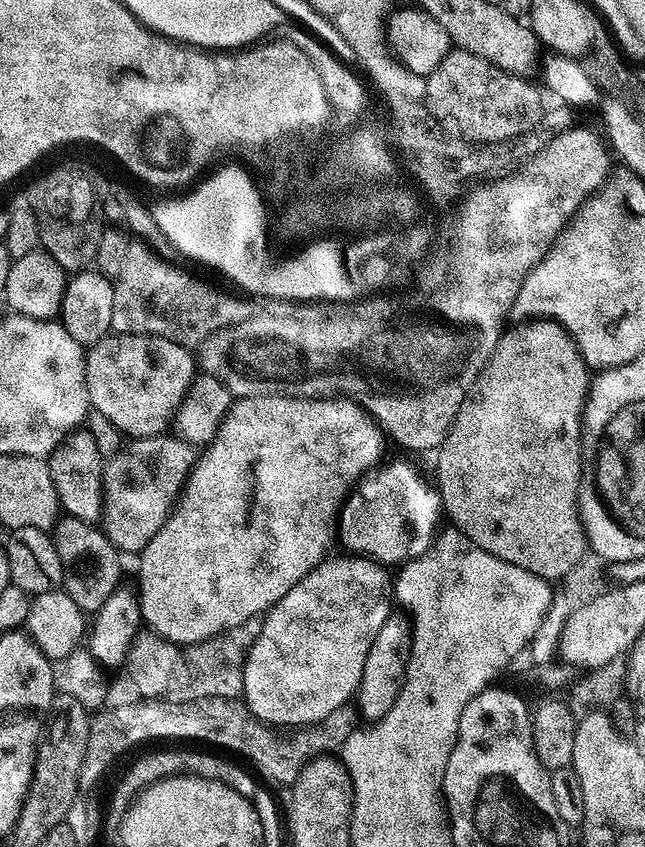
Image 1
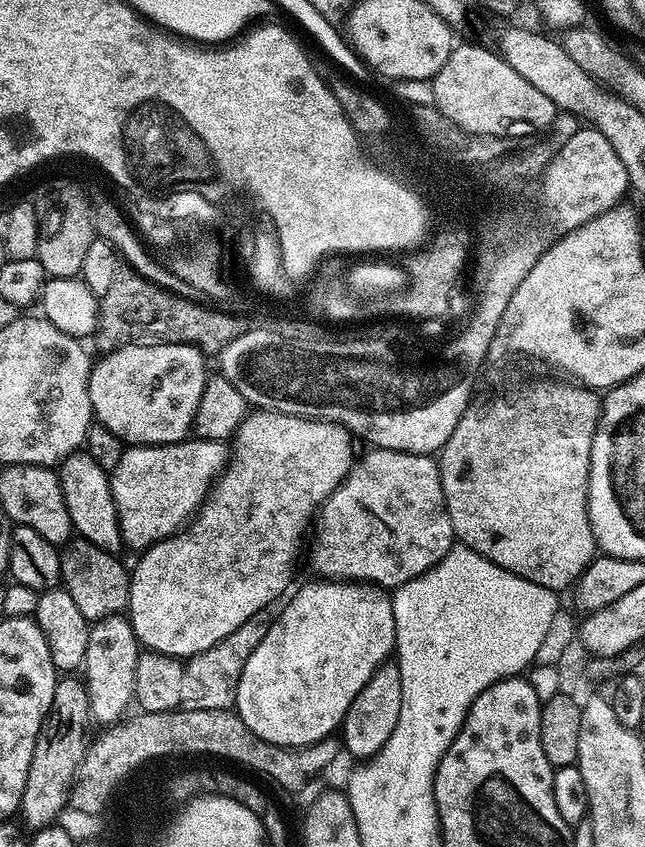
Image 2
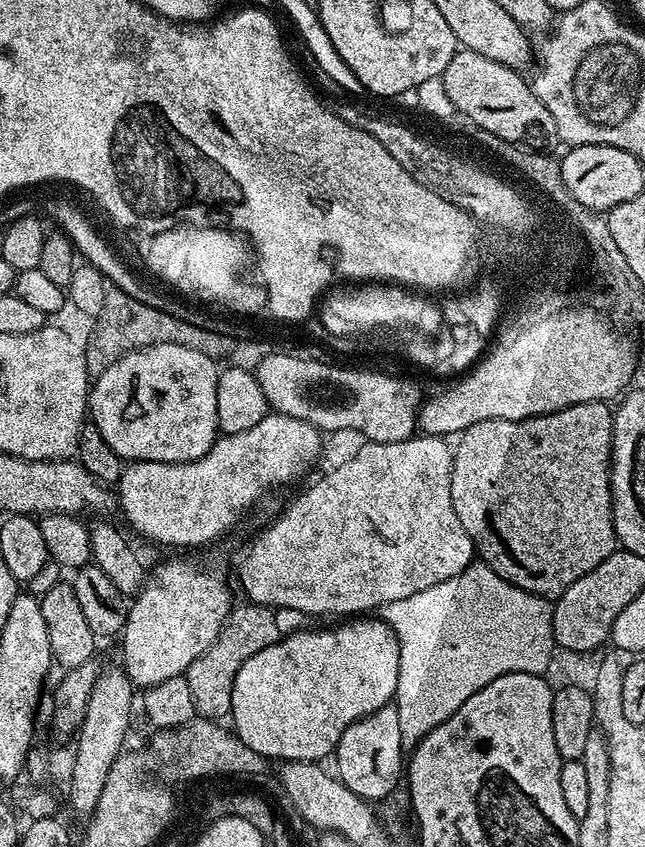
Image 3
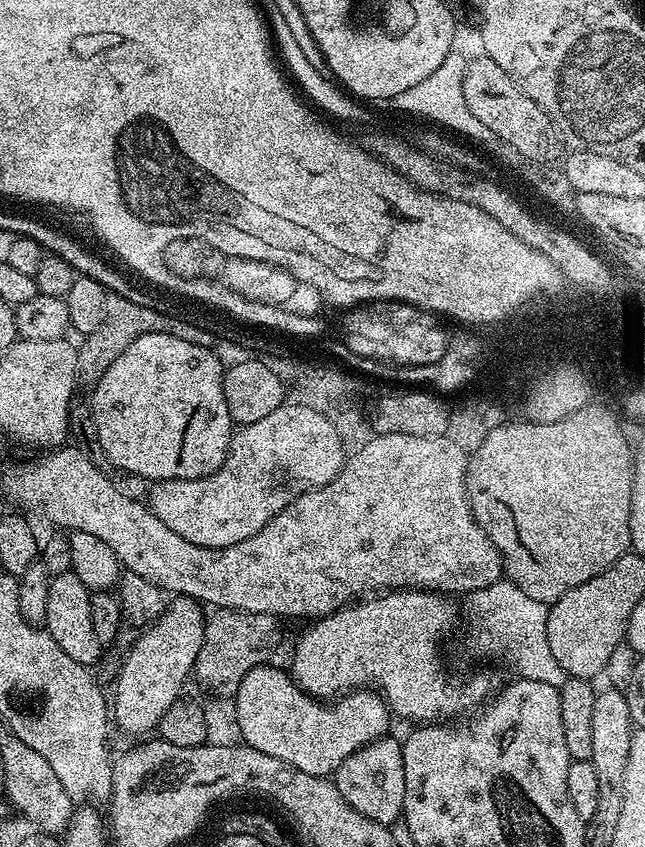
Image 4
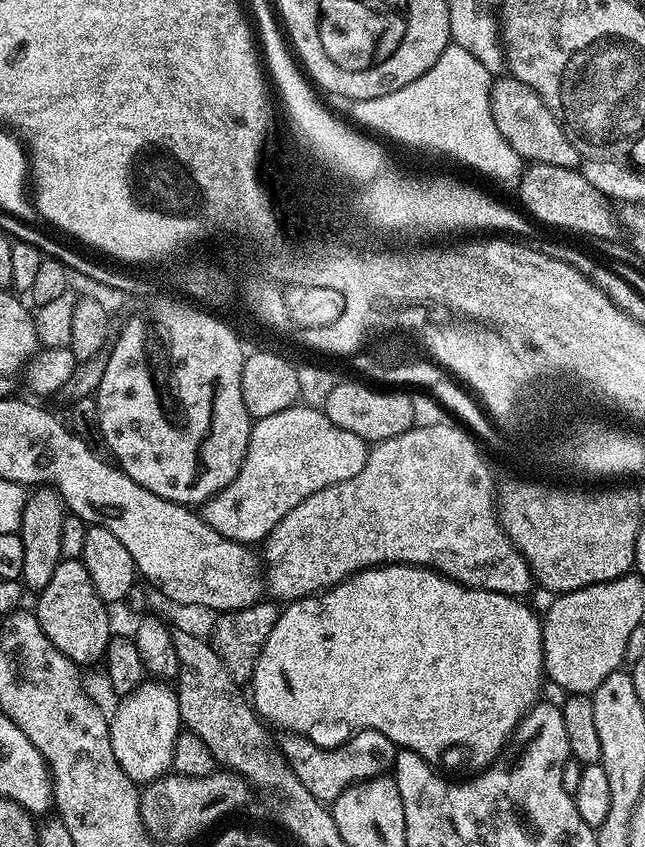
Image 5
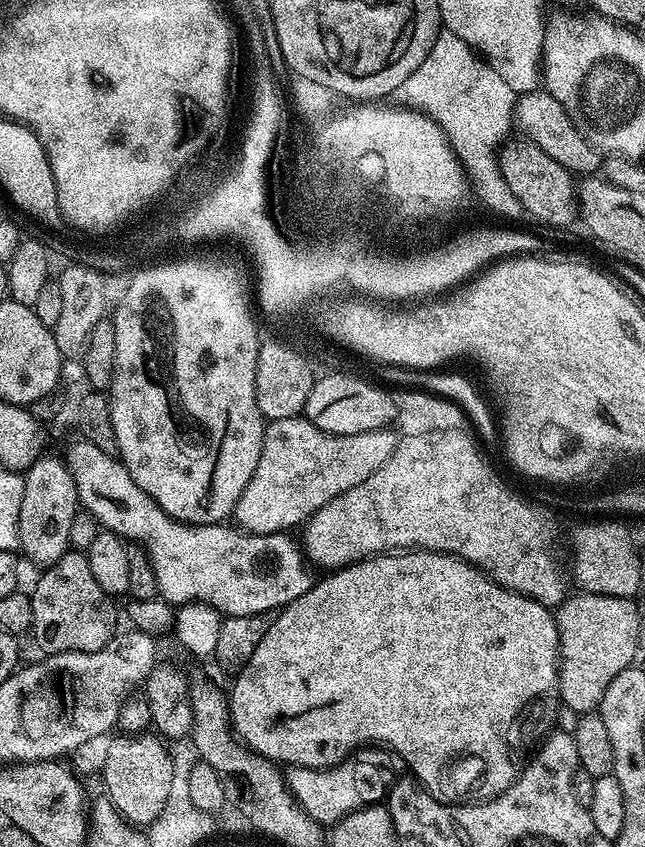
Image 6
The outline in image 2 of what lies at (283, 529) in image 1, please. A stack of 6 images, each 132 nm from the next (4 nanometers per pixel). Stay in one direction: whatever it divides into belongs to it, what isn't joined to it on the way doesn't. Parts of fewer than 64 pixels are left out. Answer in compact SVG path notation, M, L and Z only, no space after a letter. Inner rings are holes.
M249 411L236 430L234 459L221 473L219 480L209 492L208 499L199 509L198 515L183 530L143 549L139 553L140 561L137 562L136 569L134 567L131 569L130 598L128 599L126 618L132 623L136 639L140 641L141 645L147 651L177 658L187 658L202 650L210 650L210 646L214 646L222 638L226 638L226 634L234 634L234 630L238 630L238 626L242 626L242 622L246 622L246 618L265 611L272 606L268 604L274 603L284 591L287 593L289 591L288 583L292 580L292 559L295 558L296 551L300 548L300 535L304 532L304 523L311 518L312 511L315 508L317 511L327 500L328 495L348 477L348 472L354 463L352 443L354 440L348 429L341 428L338 424L327 424L321 420L305 420L302 416L291 416L281 412Z

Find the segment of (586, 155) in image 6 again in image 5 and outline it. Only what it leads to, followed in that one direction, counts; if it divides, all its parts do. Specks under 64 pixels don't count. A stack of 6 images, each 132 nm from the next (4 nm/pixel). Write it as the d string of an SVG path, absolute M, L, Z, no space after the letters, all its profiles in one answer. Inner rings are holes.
M511 74L501 75L493 79L491 92L488 95L490 100L490 110L494 114L494 126L498 126L498 134L518 150L518 154L526 162L534 164L549 164L550 166L562 166L563 168L579 169L582 164L582 158L574 146L566 138L562 126L550 114L550 110L520 80Z

